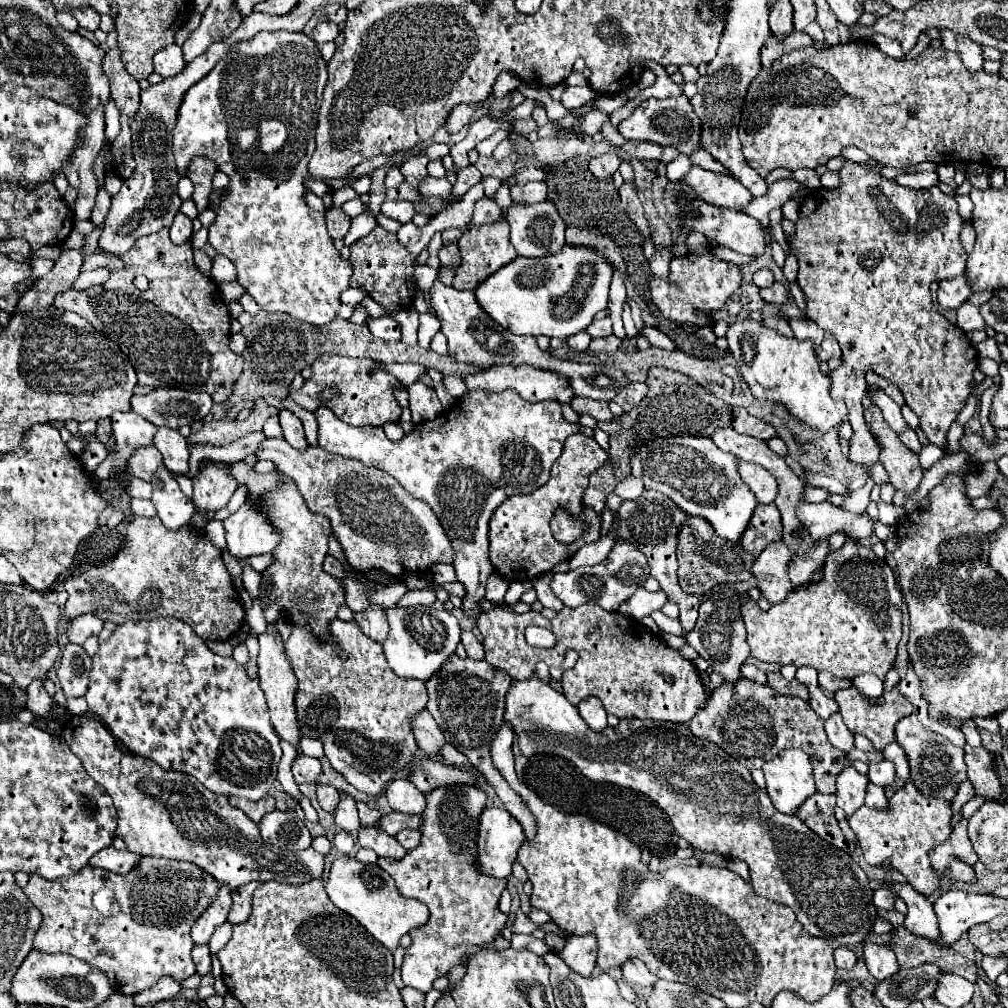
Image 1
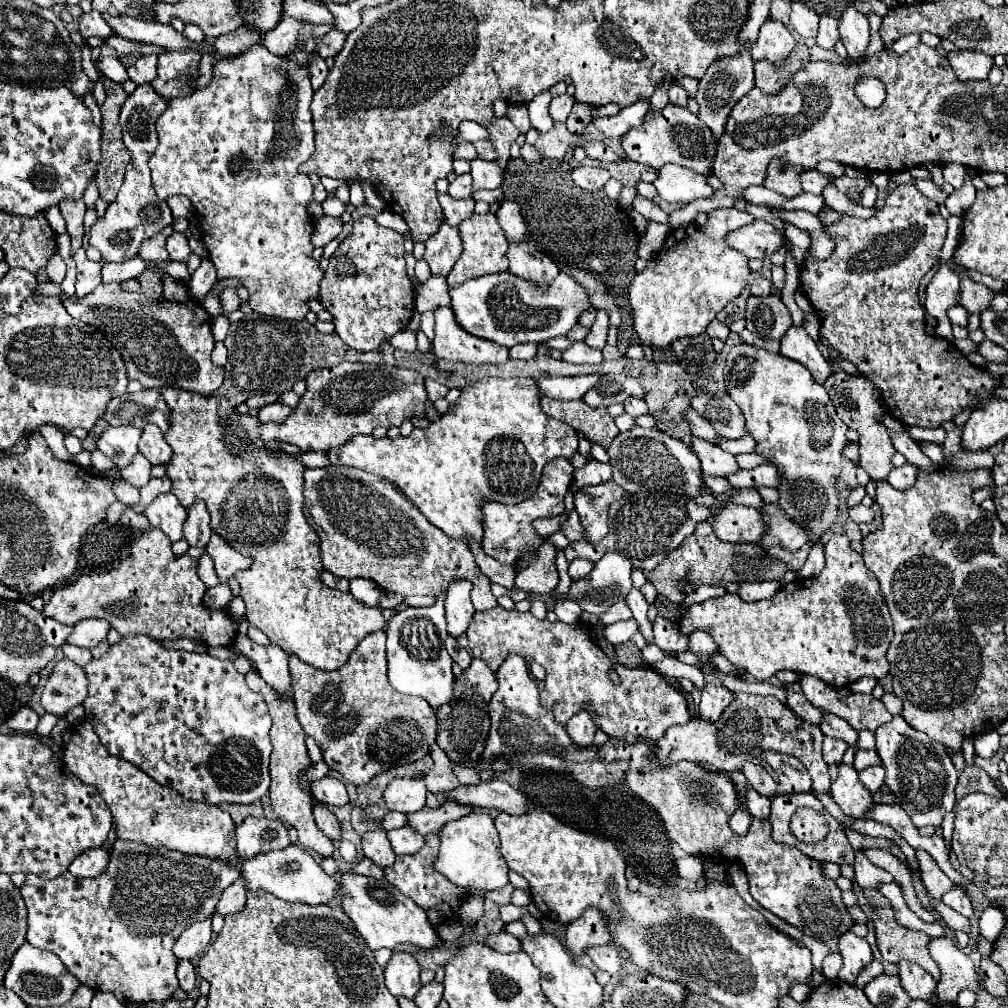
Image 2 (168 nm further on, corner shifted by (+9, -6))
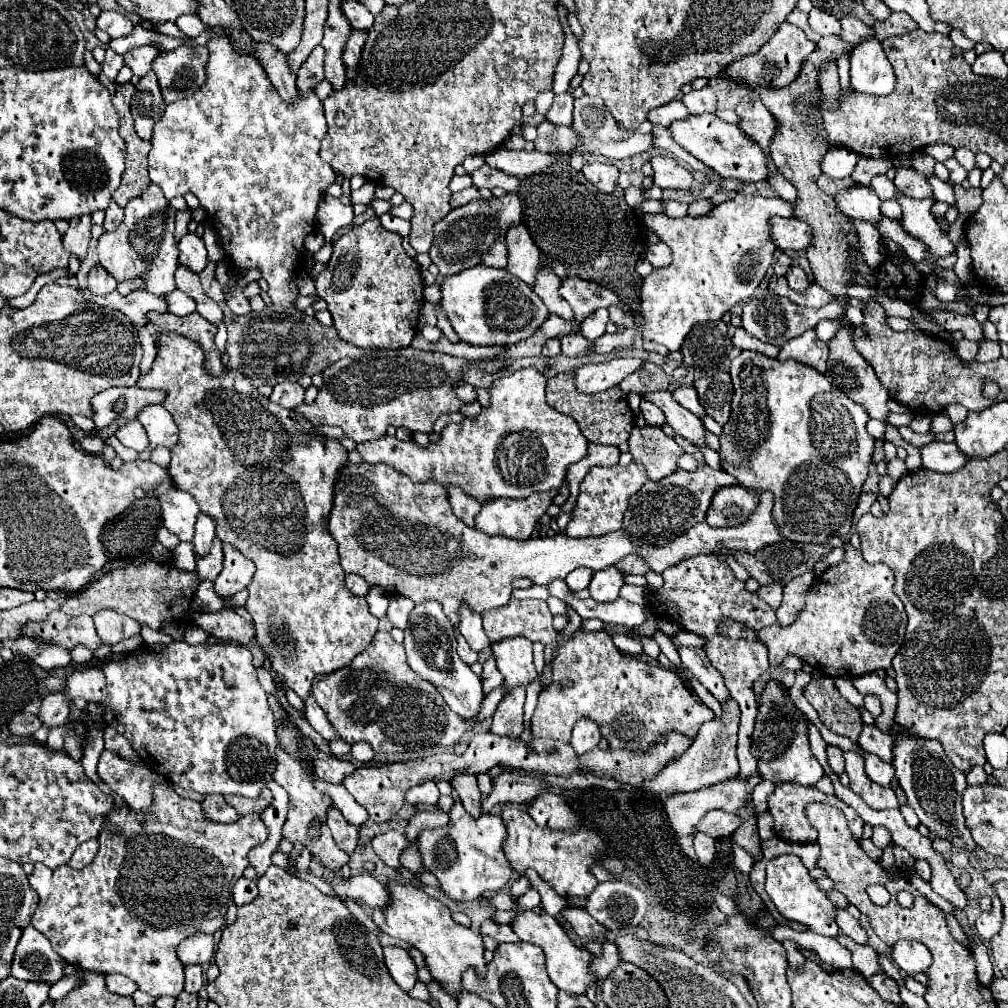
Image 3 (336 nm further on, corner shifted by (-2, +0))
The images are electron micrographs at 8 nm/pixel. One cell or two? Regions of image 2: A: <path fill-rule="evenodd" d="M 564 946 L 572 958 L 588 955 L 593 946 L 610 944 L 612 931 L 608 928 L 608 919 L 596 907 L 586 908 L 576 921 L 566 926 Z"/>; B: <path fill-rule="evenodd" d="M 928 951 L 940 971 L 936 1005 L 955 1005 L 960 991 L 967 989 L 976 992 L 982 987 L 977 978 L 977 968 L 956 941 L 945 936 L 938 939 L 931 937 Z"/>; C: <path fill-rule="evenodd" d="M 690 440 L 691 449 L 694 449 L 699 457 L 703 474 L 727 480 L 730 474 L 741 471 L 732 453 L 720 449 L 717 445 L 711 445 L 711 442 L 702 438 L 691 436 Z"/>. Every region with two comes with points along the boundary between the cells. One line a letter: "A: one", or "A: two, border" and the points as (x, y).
A: one
B: one
C: one

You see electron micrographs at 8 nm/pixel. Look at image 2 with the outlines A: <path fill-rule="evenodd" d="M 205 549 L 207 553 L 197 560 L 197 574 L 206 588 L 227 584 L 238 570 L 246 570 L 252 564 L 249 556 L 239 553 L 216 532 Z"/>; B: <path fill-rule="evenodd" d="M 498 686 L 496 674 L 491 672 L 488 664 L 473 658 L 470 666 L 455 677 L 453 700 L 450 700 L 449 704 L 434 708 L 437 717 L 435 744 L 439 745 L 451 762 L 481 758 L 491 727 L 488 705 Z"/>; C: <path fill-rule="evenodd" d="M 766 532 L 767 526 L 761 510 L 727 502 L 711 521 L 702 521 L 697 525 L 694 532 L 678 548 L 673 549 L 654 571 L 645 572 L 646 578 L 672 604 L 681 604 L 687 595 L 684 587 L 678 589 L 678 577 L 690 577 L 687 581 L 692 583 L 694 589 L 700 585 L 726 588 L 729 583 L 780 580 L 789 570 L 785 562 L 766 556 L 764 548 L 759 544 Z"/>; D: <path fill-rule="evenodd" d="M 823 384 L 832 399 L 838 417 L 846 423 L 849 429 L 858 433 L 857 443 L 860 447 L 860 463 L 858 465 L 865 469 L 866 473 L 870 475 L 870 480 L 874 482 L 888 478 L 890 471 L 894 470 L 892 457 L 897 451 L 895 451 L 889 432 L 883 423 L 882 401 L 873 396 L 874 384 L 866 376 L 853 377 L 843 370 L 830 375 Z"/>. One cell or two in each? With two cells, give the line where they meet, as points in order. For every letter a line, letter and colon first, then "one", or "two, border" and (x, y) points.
A: two, border (206, 553), (213, 563), (214, 572), (220, 583)
B: one
C: two, border (710, 521), (713, 531), (722, 540), (733, 543), (758, 544)
D: one

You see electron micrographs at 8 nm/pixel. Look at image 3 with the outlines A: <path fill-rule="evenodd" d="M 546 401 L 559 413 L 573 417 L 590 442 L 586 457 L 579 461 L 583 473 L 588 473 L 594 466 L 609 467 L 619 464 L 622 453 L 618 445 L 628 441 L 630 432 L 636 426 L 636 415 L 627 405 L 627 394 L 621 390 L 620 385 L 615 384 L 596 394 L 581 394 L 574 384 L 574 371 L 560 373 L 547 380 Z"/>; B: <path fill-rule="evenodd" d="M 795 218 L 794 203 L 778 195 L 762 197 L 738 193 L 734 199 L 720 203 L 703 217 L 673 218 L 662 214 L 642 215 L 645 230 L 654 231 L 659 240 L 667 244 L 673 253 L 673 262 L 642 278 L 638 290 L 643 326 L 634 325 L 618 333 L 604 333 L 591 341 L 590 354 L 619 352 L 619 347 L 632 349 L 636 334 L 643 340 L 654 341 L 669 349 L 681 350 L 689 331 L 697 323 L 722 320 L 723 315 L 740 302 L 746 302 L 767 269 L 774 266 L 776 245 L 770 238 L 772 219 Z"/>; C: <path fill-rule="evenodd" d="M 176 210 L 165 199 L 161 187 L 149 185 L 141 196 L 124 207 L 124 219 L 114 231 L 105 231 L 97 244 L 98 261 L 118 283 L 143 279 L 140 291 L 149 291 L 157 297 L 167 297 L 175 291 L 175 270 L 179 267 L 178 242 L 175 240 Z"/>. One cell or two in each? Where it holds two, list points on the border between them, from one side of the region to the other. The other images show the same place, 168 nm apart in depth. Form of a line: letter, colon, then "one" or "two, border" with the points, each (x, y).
A: two, border (590, 443), (614, 444), (617, 446)
B: one
C: one

